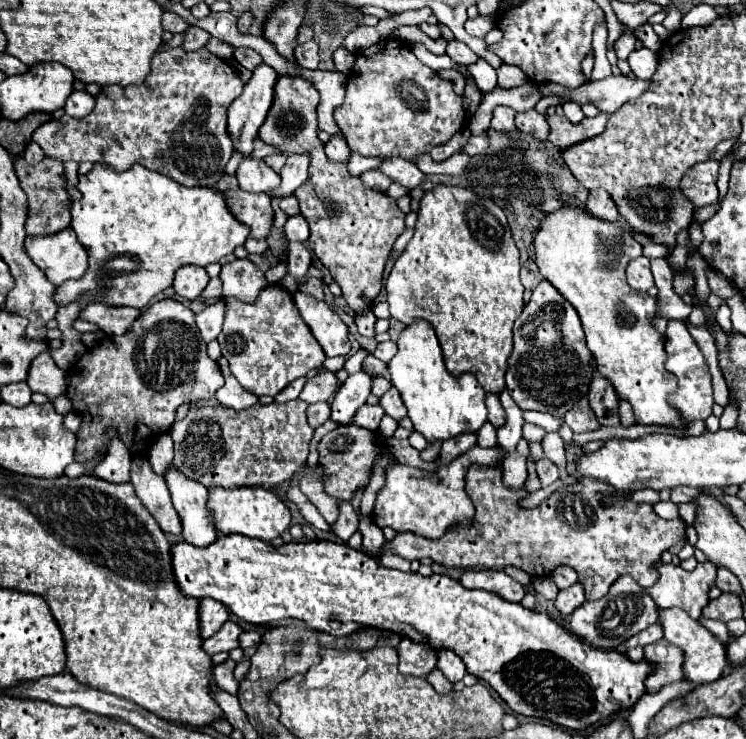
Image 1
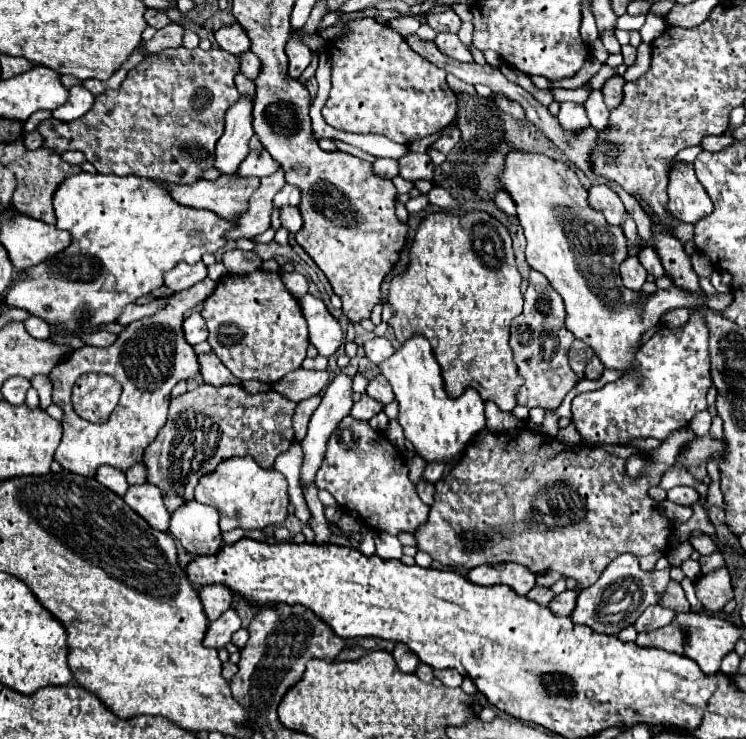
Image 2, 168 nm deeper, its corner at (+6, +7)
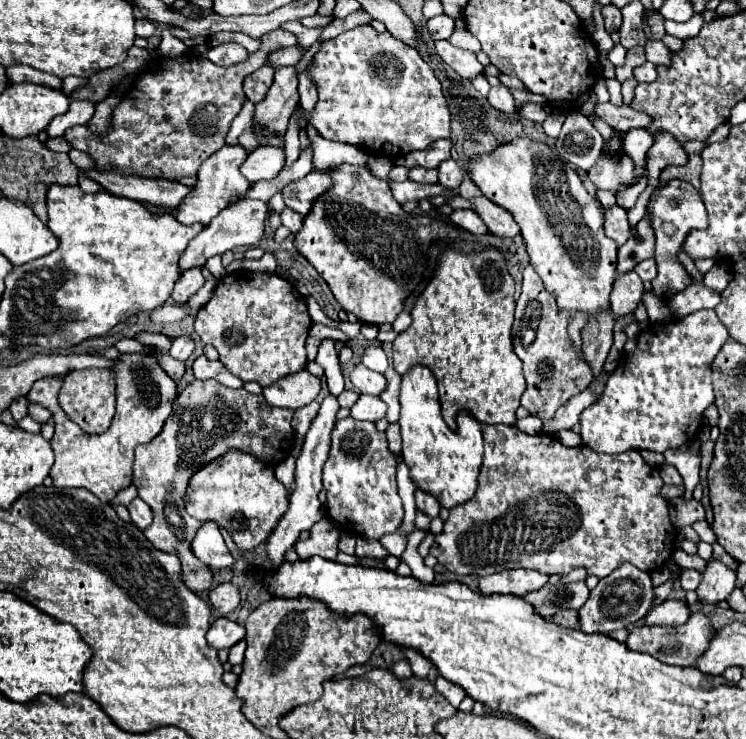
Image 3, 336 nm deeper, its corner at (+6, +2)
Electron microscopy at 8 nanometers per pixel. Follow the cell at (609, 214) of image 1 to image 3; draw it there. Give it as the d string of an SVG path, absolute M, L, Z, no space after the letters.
M613 205L609 209L605 209L605 235L609 239L613 239L617 243L617 247L621 247L631 231L629 231L629 223L627 223L627 211Z

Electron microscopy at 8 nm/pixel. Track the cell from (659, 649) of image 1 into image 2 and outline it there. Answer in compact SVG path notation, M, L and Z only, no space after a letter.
M663 626L655 632L643 632L635 640L639 646L651 646L651 648L663 648L667 652L683 654L683 632L679 626Z

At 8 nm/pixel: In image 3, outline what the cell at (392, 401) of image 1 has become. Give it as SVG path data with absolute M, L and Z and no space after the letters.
M361 363L353 367L349 379L351 379L355 391L367 393L367 395L379 395L385 389L385 385L387 385L387 381L385 381L385 377L381 373L371 373Z

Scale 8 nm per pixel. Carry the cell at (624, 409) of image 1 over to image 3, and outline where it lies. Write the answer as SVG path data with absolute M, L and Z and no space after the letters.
M711 309L641 329L637 347L621 355L603 397L581 413L583 443L615 455L627 449L663 453L693 441L703 427L703 411L715 401L711 365L727 339L729 331Z

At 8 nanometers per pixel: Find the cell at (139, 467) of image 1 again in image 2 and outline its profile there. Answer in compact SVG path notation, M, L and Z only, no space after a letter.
M133 484L129 486L127 494L123 496L125 502L143 516L155 530L167 532L169 528L169 512L163 504L163 494L155 484Z

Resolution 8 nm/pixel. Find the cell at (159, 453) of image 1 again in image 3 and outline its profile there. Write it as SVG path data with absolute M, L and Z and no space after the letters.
M131 485L131 487L123 489L123 493L119 493L119 495L111 501L111 505L125 505L125 507L127 507L135 497L137 497L137 493L135 493L135 485Z

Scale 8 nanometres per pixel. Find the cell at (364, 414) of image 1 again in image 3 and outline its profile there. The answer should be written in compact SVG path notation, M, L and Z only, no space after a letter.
M361 395L351 407L351 417L359 421L379 421L385 417L387 405L377 395Z

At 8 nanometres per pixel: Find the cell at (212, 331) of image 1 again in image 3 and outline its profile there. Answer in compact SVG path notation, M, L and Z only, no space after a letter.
M177 337L173 339L173 347L169 351L169 355L177 361L187 361L193 353L193 341L189 337Z

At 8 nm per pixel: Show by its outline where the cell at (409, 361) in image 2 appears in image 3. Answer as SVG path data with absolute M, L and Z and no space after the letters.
M411 367L407 375L401 379L401 437L403 437L403 461L409 467L409 477L417 489L433 495L441 507L453 509L455 505L463 505L477 491L477 477L483 463L483 437L481 425L469 413L459 413L457 417L457 431L451 431L441 417L439 395L437 395L437 381L427 367Z

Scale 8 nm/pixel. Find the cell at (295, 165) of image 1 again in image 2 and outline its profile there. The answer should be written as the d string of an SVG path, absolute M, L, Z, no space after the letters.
M279 168L273 176L263 178L261 186L249 200L249 210L239 220L235 220L235 228L231 230L229 240L237 238L253 238L267 228L271 228L271 212L273 212L273 196L285 186L285 170Z

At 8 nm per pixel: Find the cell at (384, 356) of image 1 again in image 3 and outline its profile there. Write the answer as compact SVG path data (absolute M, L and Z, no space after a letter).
M367 347L365 353L363 353L363 361L361 361L367 369L371 371L377 371L377 373L383 373L389 363L387 363L387 357L385 357L385 351L381 347Z

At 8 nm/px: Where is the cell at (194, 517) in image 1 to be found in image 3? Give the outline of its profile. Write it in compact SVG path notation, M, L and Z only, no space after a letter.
M211 521L203 523L199 529L195 541L193 541L193 553L199 561L203 561L211 569L225 569L235 563L233 555L229 553L223 535L217 525L211 525Z

